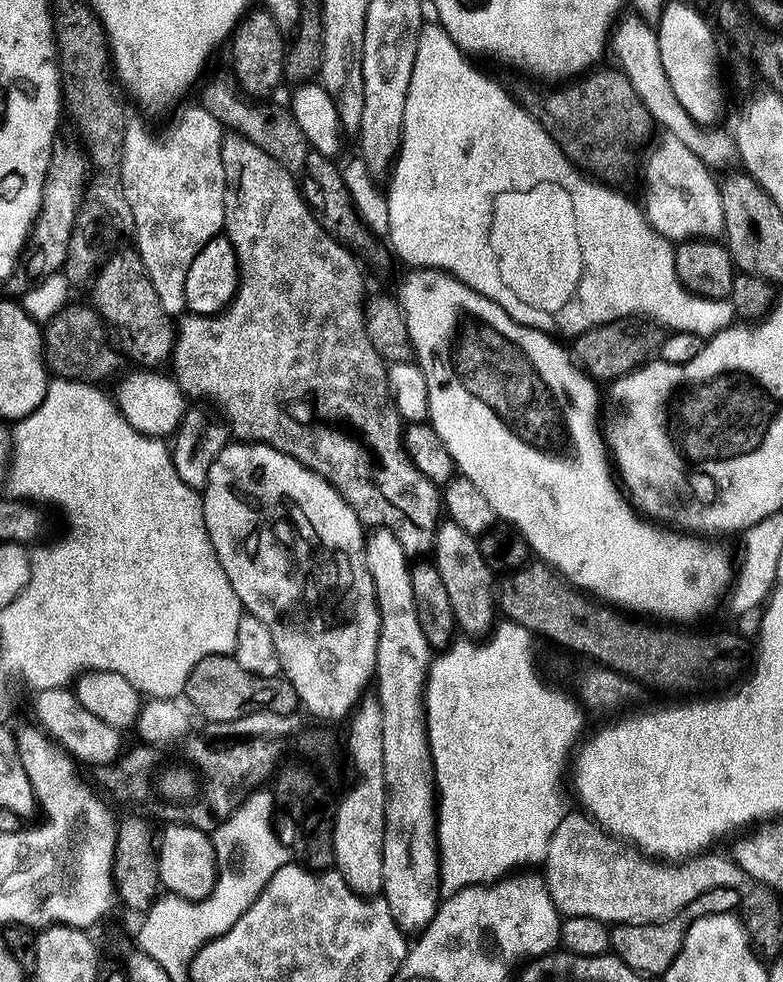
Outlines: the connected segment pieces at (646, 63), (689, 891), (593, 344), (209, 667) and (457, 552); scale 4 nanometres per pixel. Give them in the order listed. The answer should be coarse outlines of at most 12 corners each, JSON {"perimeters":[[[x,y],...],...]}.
{"perimeters":[[[625,15],[610,37],[619,71],[667,135],[703,164],[737,155],[701,126],[666,78],[653,25]],[[561,815],[544,868],[557,913],[659,924],[746,877],[728,856],[653,862]],[[612,320],[580,333],[570,351],[597,381],[649,363],[663,327]],[[231,656],[194,666],[183,695],[200,716],[231,725],[259,709],[265,677]],[[445,519],[434,567],[459,631],[483,637],[497,619],[493,569],[477,537]]]}

